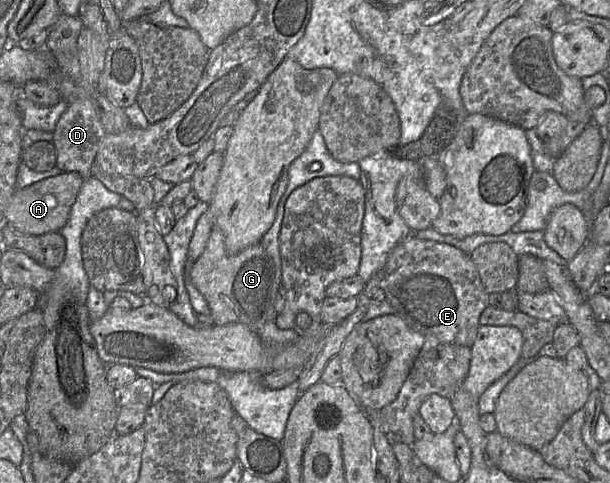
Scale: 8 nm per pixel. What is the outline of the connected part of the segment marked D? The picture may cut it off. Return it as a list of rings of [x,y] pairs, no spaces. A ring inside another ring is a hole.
[[[88,98],[67,101],[67,109],[59,118],[52,143],[56,150],[56,165],[63,172],[76,172],[83,180],[92,174],[92,165],[106,136],[92,101]]]

